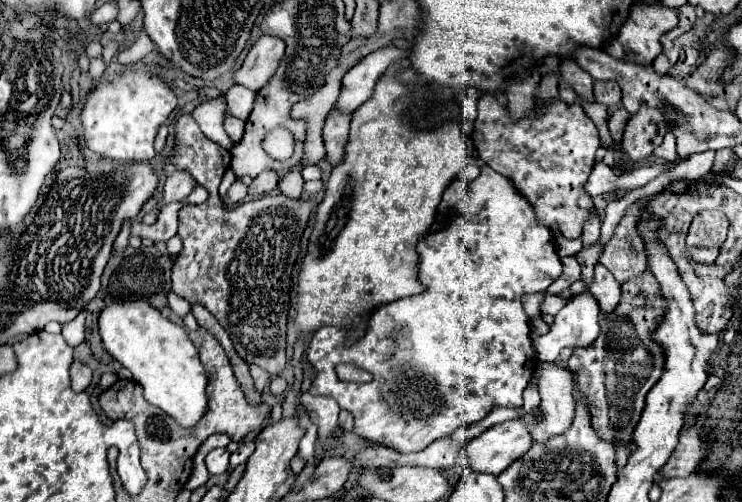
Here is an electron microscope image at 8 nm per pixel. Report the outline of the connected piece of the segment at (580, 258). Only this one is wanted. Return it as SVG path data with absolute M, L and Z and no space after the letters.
M597 240L597 242L591 244L591 246L583 246L583 248L575 254L577 262L581 264L581 276L585 278L587 288L589 288L589 284L591 284L591 280L593 280L593 266L599 262L601 252L603 252L603 242Z

